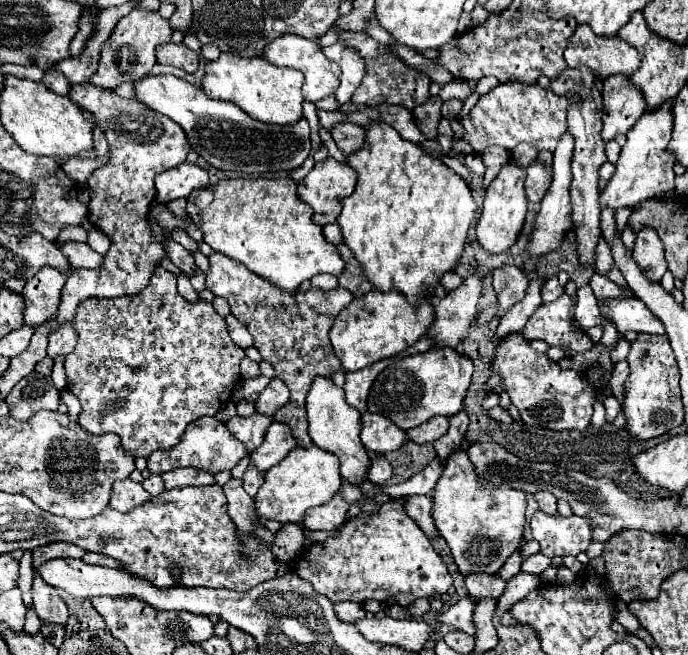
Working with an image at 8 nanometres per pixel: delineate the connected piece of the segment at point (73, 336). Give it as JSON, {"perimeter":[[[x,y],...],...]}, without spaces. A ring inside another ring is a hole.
{"perimeter":[[[62,323],[58,329],[54,329],[48,337],[48,355],[56,357],[56,355],[68,355],[74,351],[78,341],[78,333],[74,329],[74,323]]]}

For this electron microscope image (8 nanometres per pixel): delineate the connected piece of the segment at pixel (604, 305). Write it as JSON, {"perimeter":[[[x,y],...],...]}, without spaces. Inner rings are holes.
{"perimeter":[[[636,297],[620,301],[598,301],[604,319],[612,321],[620,333],[632,329],[636,333],[666,335],[662,321]]]}

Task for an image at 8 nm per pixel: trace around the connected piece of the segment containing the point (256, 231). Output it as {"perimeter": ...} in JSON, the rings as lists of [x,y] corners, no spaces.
{"perimeter":[[[222,179],[212,187],[188,195],[188,217],[202,227],[204,241],[226,257],[244,263],[256,275],[284,291],[296,291],[302,281],[318,273],[340,275],[344,259],[310,219],[310,207],[296,195],[292,179]]]}

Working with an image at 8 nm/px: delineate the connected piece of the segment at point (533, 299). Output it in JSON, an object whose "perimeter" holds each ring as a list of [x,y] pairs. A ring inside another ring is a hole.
{"perimeter":[[[542,277],[530,279],[530,285],[526,289],[526,297],[500,317],[500,325],[496,329],[496,341],[500,341],[508,333],[516,333],[516,331],[524,329],[528,317],[538,309],[538,305],[542,305],[542,295],[540,295],[542,283],[544,283]]]}

